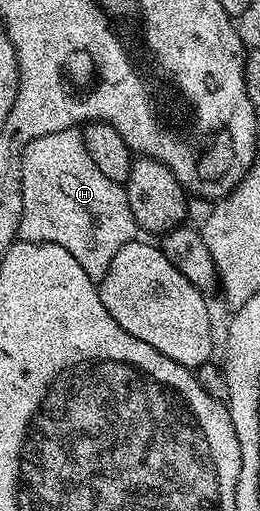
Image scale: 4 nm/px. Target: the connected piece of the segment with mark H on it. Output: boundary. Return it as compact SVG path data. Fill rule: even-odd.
M81 129L52 132L48 136L34 138L22 154L20 185L24 196L24 212L20 216L18 238L24 242L56 244L72 252L72 256L76 256L76 264L80 264L90 278L102 279L116 252L120 252L124 244L135 241L136 227L132 208L128 208L126 187L123 183L108 180L108 176L96 168L92 156L88 156L88 148L84 148Z

